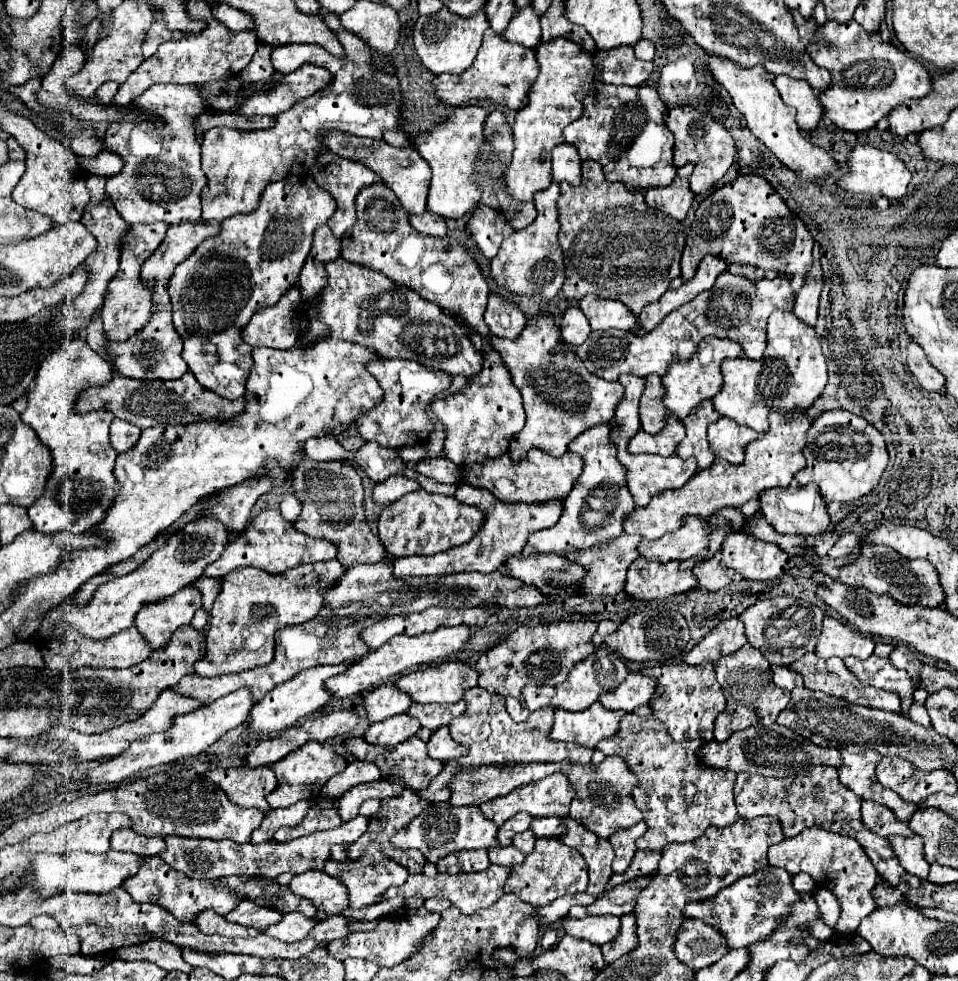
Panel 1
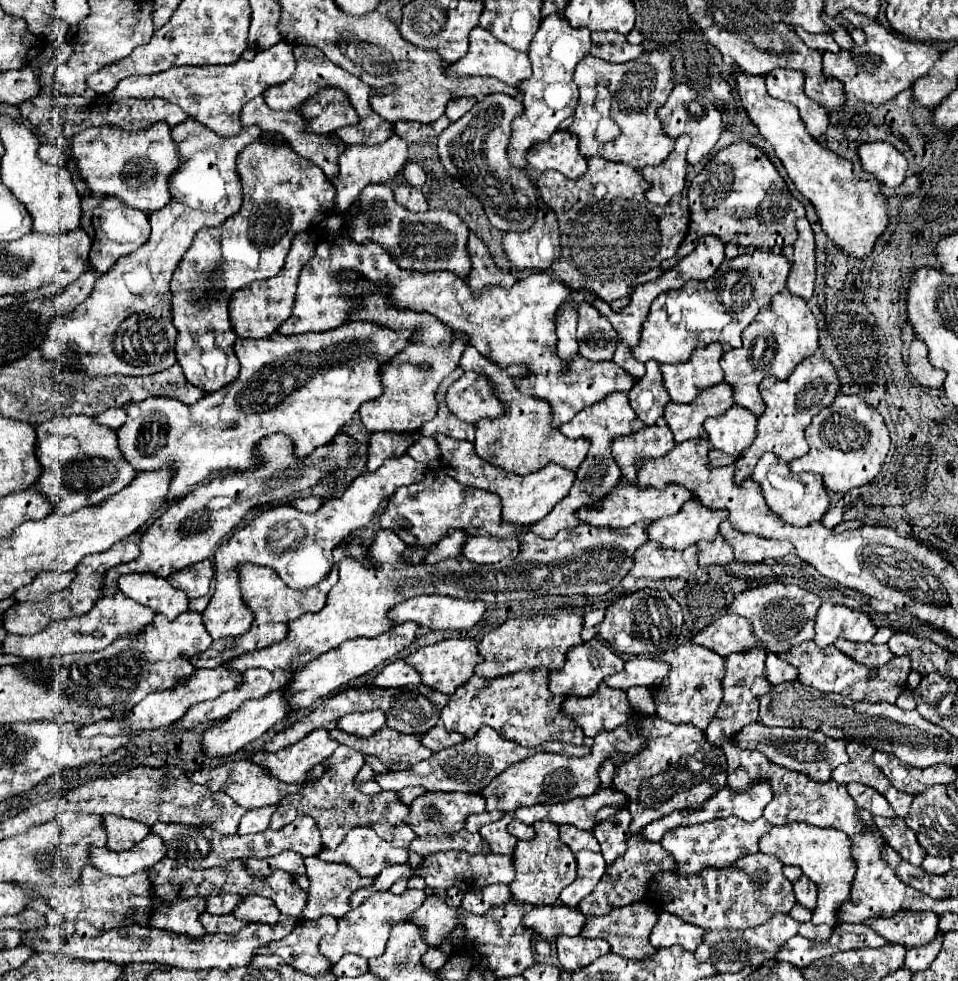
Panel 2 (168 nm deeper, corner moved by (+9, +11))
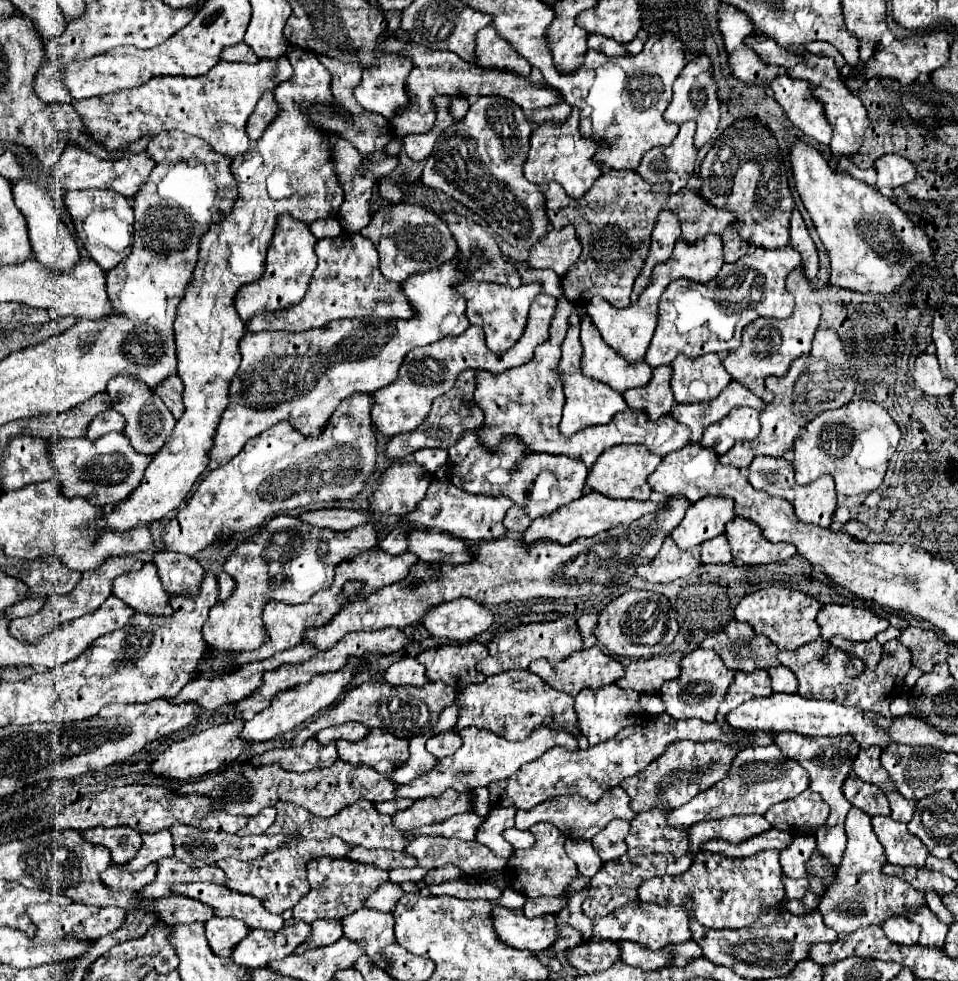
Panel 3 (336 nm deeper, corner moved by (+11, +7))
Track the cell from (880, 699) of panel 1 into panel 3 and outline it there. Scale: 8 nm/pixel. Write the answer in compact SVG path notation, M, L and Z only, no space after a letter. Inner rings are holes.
M815 640L793 652L779 652L779 662L787 666L799 680L799 694L813 700L833 700L843 706L855 706L865 712L891 716L889 704L903 690L903 678L911 668L911 652L899 642L889 640L883 646L883 658L871 672L865 664L843 650L833 648L829 642Z

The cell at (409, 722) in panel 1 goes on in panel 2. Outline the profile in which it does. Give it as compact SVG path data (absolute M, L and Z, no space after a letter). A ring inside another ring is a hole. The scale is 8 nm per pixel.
M373 710L373 712L353 712L353 714L347 714L341 720L337 720L339 730L353 734L353 736L361 736L361 738L375 734L375 730L379 730L381 726L385 726L385 718L377 710Z

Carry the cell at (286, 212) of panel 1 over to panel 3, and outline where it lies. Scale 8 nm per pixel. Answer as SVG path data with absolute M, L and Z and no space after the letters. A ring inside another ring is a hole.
M297 46L287 48L287 58L293 64L295 74L273 92L281 106L279 116L267 126L265 134L251 146L251 150L233 158L231 174L239 186L239 200L223 222L213 224L209 232L201 236L197 266L177 308L173 326L179 362L177 374L185 386L185 414L161 452L153 456L141 486L137 486L125 502L113 506L111 512L85 524L83 534L87 538L99 538L105 530L125 534L137 526L151 526L183 502L195 480L207 470L207 450L213 444L215 428L227 406L231 378L241 362L237 344L245 334L245 328L233 306L237 290L244 284L255 282L265 272L265 258L261 252L267 256L279 216L289 214L299 222L311 224L319 218L335 218L339 212L343 190L333 172L331 150L319 134L319 128L307 122L307 116L303 114L303 108L309 104L333 104L329 72L313 52Z

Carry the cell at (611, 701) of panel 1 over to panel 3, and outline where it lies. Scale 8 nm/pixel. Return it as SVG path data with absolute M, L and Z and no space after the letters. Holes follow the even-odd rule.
M665 654L649 660L631 662L625 668L625 676L615 684L621 688L631 688L635 692L657 692L663 682L679 678L679 660L683 654Z

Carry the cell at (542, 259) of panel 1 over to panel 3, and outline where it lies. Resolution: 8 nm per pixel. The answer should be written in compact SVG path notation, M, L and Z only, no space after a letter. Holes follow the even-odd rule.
M563 226L559 230L549 230L537 246L529 252L527 264L533 268L551 268L559 276L563 276L579 258L581 244L575 238L573 226Z

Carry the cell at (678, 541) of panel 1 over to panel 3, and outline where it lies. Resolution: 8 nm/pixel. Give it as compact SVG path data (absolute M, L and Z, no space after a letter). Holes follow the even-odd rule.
M705 496L691 504L681 524L669 534L681 550L689 550L705 540L725 532L725 524L733 520L733 500L721 496Z

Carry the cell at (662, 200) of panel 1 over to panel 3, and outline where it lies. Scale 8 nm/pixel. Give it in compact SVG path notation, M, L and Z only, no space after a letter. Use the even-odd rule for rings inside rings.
M695 122L681 124L677 138L669 146L657 146L643 156L637 174L651 184L669 182L671 194L683 190L695 168L697 150L693 146L693 134Z

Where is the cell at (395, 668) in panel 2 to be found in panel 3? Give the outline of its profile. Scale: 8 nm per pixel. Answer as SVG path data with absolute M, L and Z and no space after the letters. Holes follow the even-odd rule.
M407 656L407 658L401 658L399 662L391 664L385 674L383 674L383 680L389 684L389 686L423 686L427 682L427 676L425 676L425 666L419 664L415 658Z

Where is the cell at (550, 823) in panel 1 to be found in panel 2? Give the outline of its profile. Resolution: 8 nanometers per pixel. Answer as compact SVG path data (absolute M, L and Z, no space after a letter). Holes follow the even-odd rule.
M603 788L587 798L575 798L565 804L543 804L543 806L527 806L515 810L515 818L533 824L537 820L551 820L556 824L573 824L581 830L593 830L597 826L597 812L605 806L619 808L627 802L627 794L615 788Z

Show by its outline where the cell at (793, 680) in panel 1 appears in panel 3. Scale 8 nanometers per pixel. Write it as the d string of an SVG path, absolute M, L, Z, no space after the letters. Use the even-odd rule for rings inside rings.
M775 666L773 670L767 672L771 676L771 688L775 692L797 692L797 678L789 668Z

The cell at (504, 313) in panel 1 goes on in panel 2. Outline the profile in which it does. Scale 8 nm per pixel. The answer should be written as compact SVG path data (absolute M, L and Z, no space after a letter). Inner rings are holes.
M473 230L469 232L467 252L469 252L469 258L471 258L471 270L469 270L469 276L467 276L467 284L471 286L471 290L481 290L487 284L511 288L517 282L515 274L505 272L495 264L493 256L489 254L489 248L485 246L485 242Z

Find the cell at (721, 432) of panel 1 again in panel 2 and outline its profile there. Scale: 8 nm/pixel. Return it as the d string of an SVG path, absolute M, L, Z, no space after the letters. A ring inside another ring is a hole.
M733 406L733 410L727 410L717 418L707 418L705 430L715 450L741 454L757 436L757 416L747 408Z

